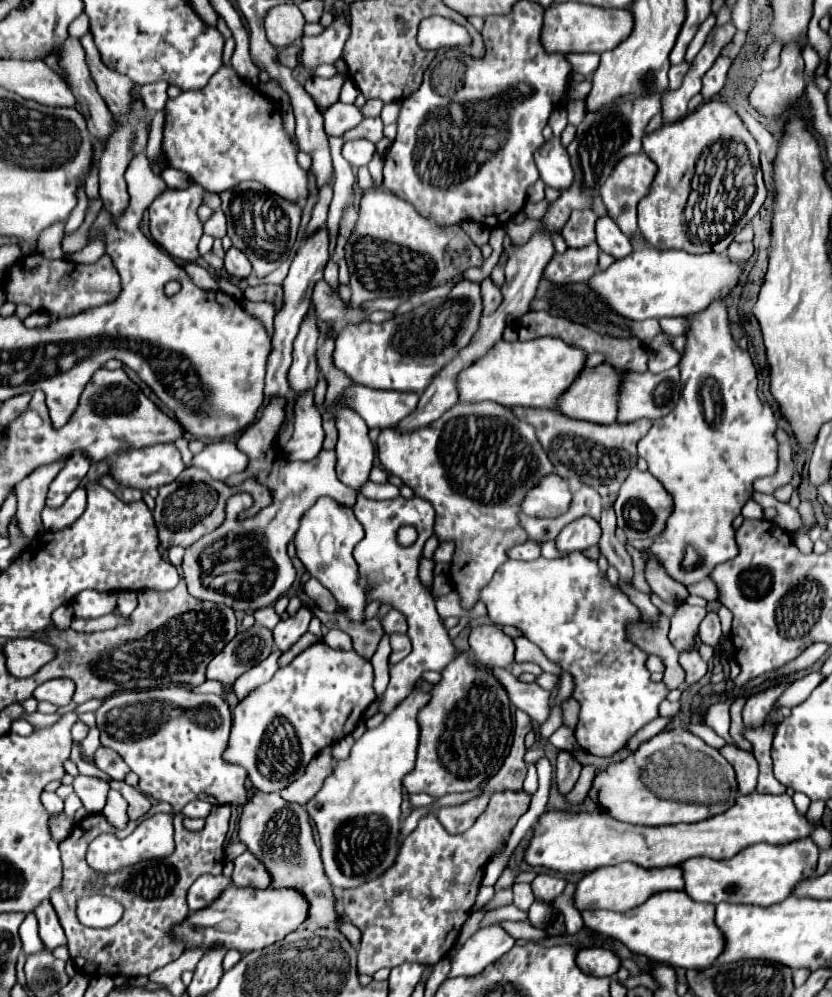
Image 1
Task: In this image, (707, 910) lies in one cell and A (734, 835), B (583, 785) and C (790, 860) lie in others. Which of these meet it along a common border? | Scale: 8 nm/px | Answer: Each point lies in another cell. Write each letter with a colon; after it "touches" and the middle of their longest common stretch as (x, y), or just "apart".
A: apart
B: apart
C: touches (698, 901)

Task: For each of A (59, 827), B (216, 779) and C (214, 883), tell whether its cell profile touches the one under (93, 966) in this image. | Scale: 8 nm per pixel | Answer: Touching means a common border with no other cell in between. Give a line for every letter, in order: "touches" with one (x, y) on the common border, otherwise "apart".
A: touches (68, 834)
B: touches (221, 804)
C: touches (192, 884)

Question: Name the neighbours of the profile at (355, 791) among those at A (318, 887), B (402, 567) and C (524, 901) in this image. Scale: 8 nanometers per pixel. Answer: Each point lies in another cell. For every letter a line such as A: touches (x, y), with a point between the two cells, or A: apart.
A: touches (324, 871)
B: touches (402, 700)
C: apart

